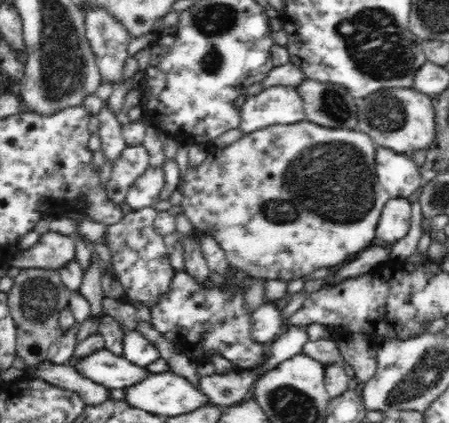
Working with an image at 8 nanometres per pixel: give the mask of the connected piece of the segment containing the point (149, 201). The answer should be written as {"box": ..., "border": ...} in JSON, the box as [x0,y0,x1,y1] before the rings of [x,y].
{"box":[125,165,165,211],"border":[[[152,165],[136,177],[135,184],[128,189],[125,202],[133,211],[152,207],[159,200],[161,190],[165,186],[165,175],[162,167]]]}

